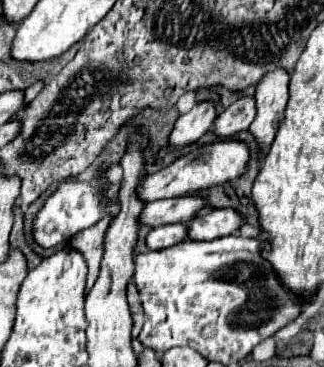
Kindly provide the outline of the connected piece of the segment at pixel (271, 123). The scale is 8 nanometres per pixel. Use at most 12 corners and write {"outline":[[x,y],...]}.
{"outline":[[268,71],[256,85],[250,131],[272,145],[288,103],[290,73]]}

